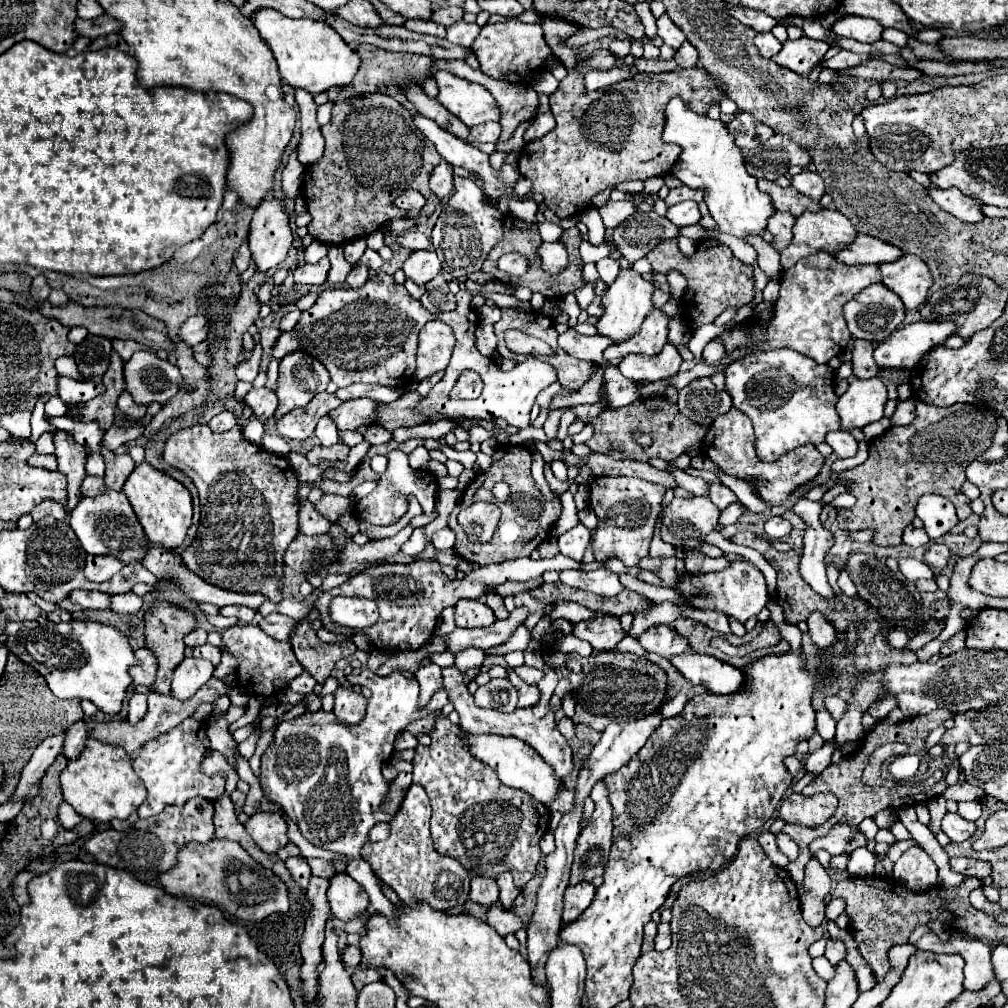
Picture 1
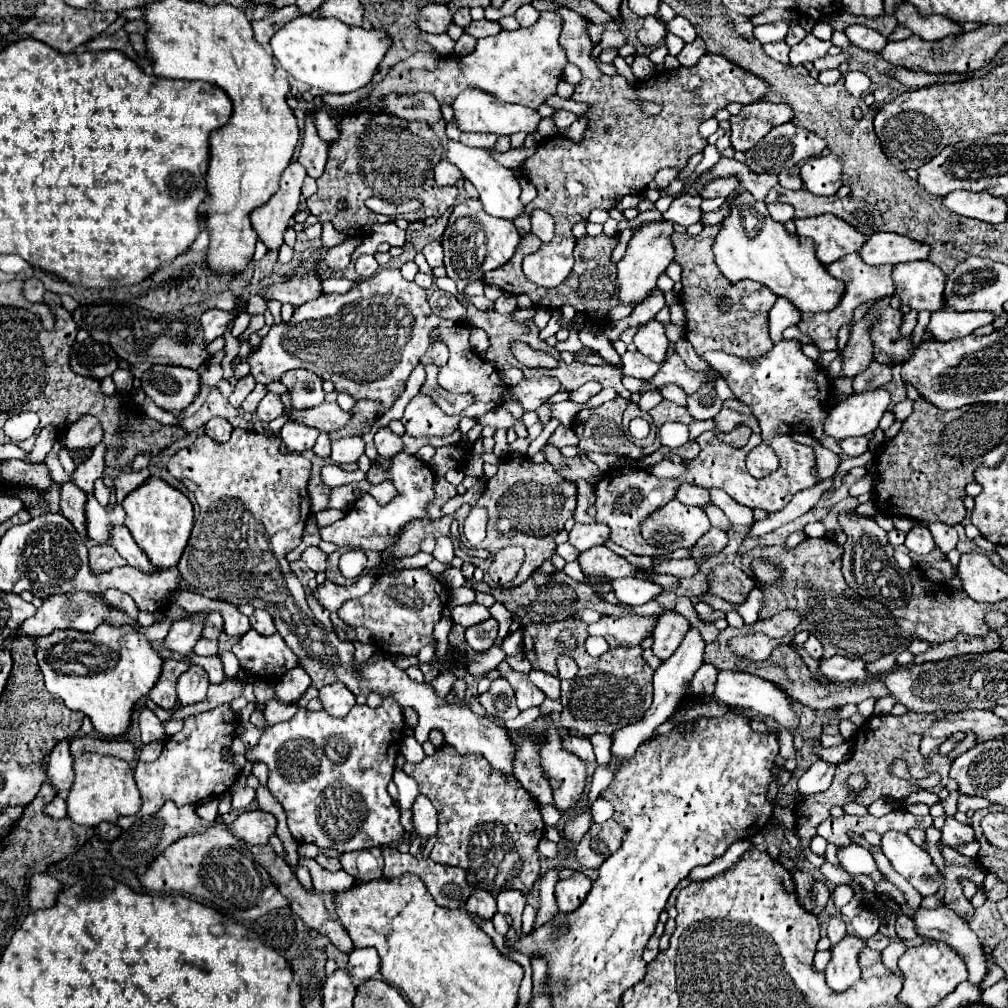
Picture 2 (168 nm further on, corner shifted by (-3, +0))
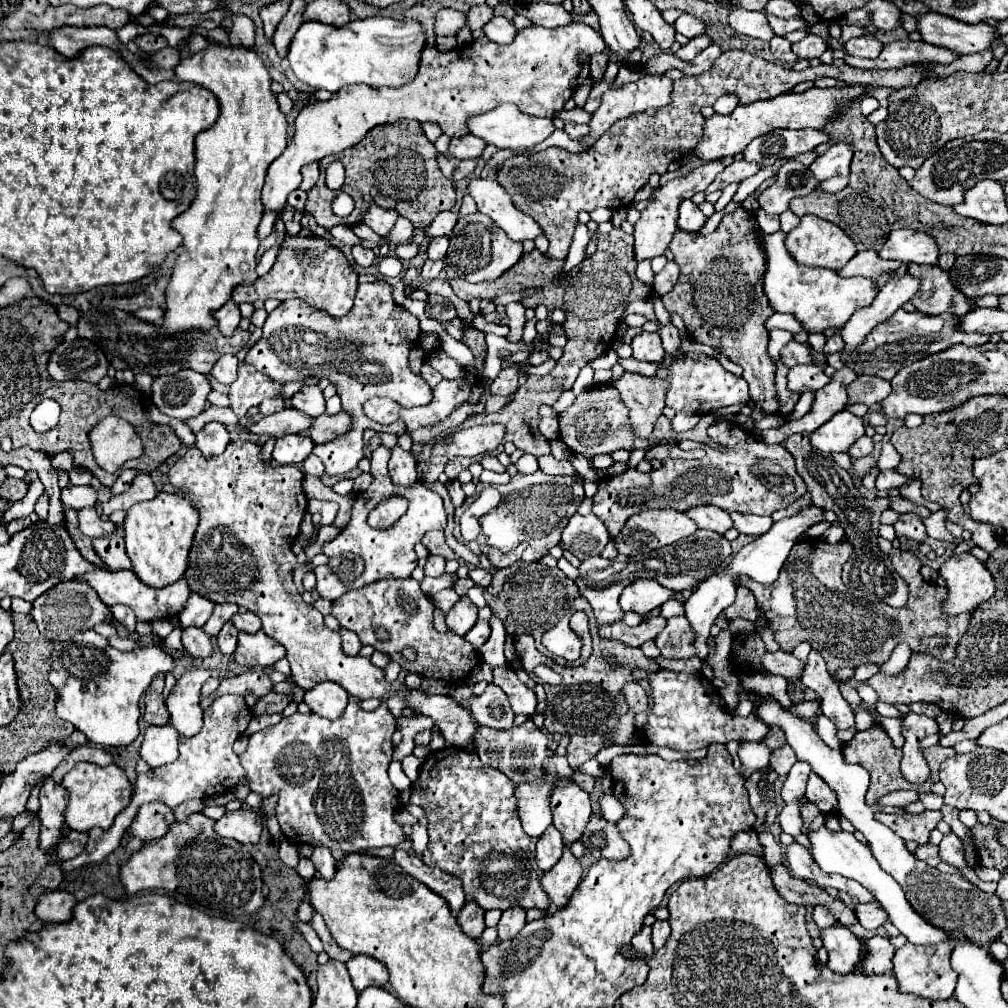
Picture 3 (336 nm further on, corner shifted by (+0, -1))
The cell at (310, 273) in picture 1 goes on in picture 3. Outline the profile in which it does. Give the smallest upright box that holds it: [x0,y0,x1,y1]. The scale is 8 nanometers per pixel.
[364,205,398,237]

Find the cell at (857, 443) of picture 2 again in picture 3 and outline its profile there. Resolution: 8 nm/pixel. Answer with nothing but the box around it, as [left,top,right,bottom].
[848,435,874,459]

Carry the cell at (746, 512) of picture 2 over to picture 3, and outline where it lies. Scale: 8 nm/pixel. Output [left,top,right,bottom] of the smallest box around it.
[728,513,772,535]

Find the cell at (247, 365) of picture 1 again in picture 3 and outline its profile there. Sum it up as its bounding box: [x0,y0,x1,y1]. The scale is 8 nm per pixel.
[212,355,238,385]

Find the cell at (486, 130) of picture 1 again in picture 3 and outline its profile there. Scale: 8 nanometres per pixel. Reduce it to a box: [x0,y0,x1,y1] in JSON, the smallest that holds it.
[448,135,486,159]

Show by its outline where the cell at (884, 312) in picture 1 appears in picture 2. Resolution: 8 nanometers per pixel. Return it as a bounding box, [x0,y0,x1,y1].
[871,298,915,366]

